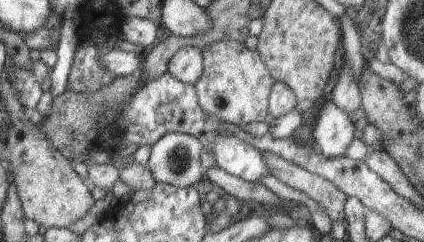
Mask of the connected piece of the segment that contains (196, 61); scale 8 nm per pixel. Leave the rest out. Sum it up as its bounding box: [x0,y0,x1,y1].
[167,45,203,85]

